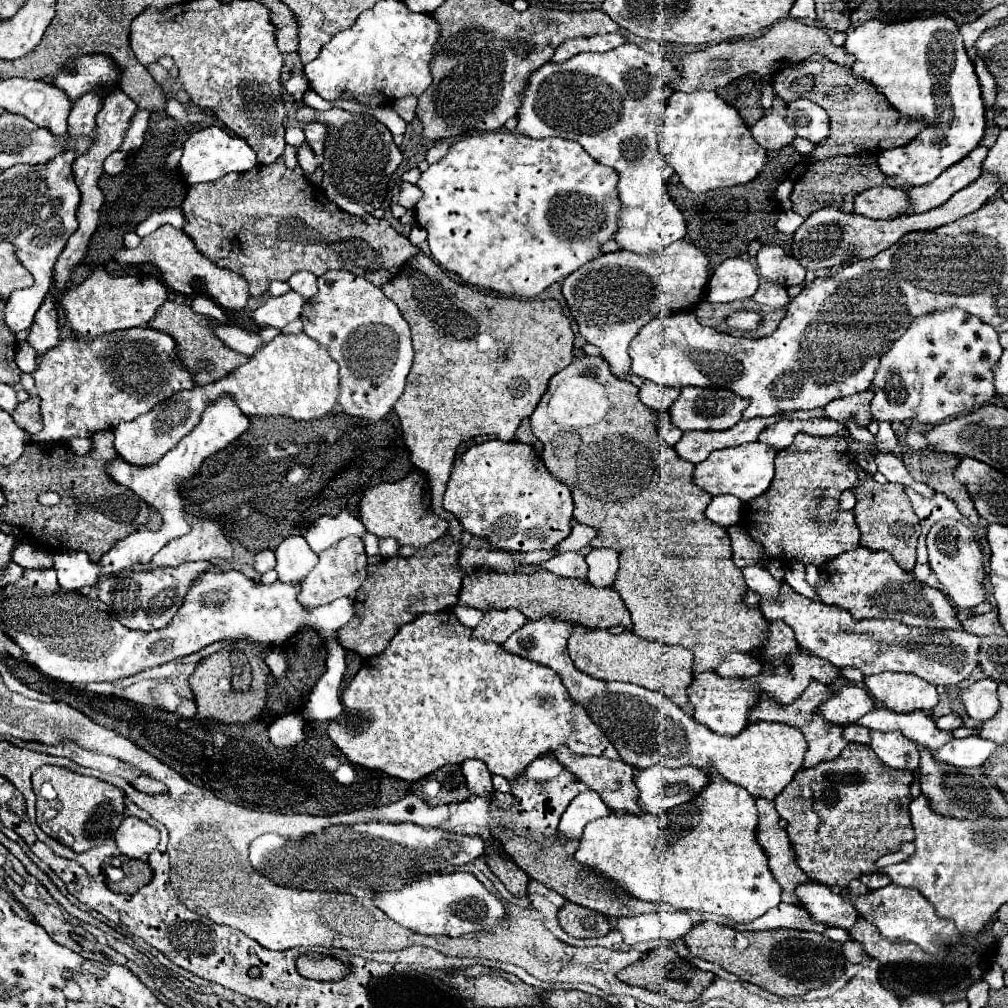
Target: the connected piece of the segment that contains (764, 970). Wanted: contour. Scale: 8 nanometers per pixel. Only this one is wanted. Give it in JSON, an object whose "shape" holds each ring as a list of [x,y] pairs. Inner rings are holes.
{"shape":[[[698,923],[686,935],[686,945],[694,957],[714,961],[726,971],[750,981],[774,995],[792,997],[804,995],[844,975],[842,943],[836,943],[820,933],[774,929],[774,931],[738,931],[718,923]]]}

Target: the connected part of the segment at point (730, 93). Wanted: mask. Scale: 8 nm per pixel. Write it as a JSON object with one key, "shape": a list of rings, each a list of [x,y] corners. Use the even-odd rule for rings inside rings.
{"shape":[[[752,73],[752,75],[746,75],[742,79],[736,79],[734,83],[718,89],[716,93],[728,105],[738,109],[738,113],[740,113],[742,121],[746,123],[746,127],[752,127],[752,123],[756,123],[764,115],[764,109],[760,105],[760,95],[762,95],[764,81],[766,79]]]}

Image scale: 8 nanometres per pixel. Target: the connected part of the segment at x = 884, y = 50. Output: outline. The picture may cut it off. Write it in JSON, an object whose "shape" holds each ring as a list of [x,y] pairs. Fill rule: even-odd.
{"shape":[[[934,15],[930,19],[914,19],[898,25],[884,25],[878,23],[878,19],[870,19],[860,27],[850,27],[850,31],[846,33],[844,47],[850,55],[854,55],[854,63],[852,63],[854,77],[872,83],[882,95],[886,95],[888,103],[896,111],[904,113],[910,119],[926,121],[926,129],[922,129],[912,139],[912,143],[886,149],[878,155],[878,169],[884,177],[894,179],[894,187],[904,187],[906,183],[912,187],[926,185],[932,179],[936,179],[942,171],[964,159],[974,147],[978,147],[986,129],[984,101],[980,95],[980,85],[974,73],[974,65],[966,55],[966,49],[962,45],[962,35],[952,19],[946,19],[944,15]]]}

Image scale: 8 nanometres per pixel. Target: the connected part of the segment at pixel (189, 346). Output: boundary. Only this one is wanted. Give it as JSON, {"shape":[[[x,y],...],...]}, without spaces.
{"shape":[[[166,301],[162,305],[162,311],[148,323],[150,329],[162,331],[166,335],[170,335],[176,341],[176,353],[178,359],[182,359],[182,363],[194,373],[194,383],[196,385],[208,385],[214,383],[218,379],[222,379],[224,375],[228,375],[230,371],[234,371],[236,367],[244,365],[250,357],[228,349],[214,333],[214,325],[220,325],[220,321],[210,319],[206,315],[198,315],[194,313],[188,305],[184,303],[174,303],[174,301]]]}

